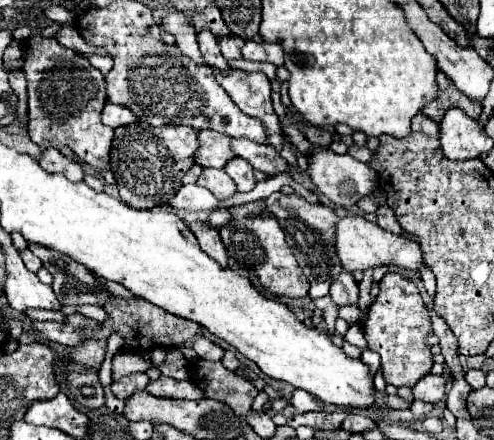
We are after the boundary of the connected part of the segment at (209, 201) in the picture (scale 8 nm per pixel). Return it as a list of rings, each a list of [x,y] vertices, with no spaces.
[[[185,184],[175,198],[171,198],[171,204],[175,210],[185,210],[185,212],[201,212],[201,210],[213,210],[219,206],[217,198],[207,190],[197,184]]]

